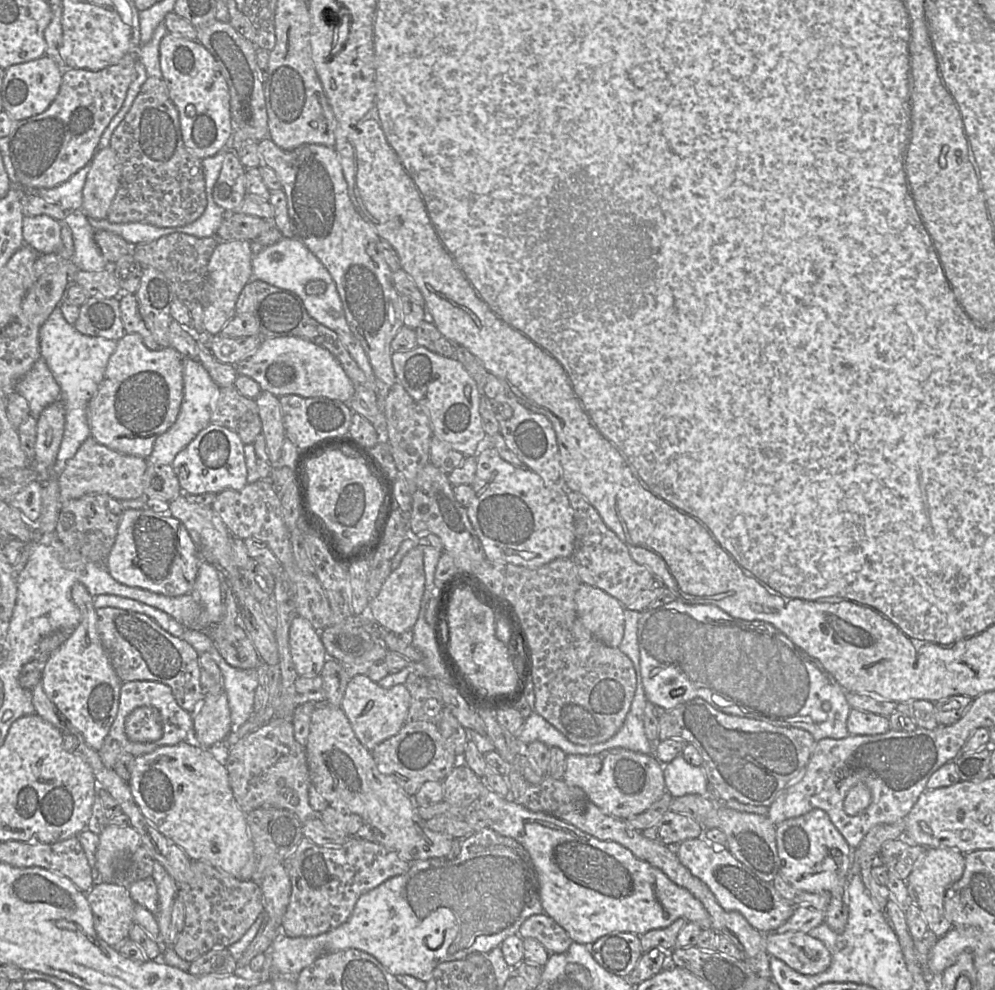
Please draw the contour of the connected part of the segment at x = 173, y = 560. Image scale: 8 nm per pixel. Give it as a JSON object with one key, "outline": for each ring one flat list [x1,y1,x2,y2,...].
{"outline":[[144,507,123,512,105,568,121,584,174,597,191,593,200,562,197,548,179,520]]}

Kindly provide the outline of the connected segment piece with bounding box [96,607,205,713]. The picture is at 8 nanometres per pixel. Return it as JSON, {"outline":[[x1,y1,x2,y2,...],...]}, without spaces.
{"outline":[[98,608,97,631,110,663,122,682,150,680,169,686,177,703,192,713,205,691,201,683,198,652,144,614,118,608]]}

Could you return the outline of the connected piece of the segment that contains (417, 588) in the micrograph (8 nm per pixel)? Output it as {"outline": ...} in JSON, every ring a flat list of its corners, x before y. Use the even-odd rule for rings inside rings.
{"outline":[[405,539,401,543,392,560,390,575,369,604,369,612,372,618,386,631,395,635,412,630,420,614,425,589,424,547,428,546,417,545,417,539]]}

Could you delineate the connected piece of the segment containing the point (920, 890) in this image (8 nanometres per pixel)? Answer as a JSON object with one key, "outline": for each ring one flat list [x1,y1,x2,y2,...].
{"outline":[[928,848,906,879,909,903,915,904,920,909,929,931,939,938,953,928,945,917,944,898,946,891,962,877,964,868,964,853,951,848]]}

